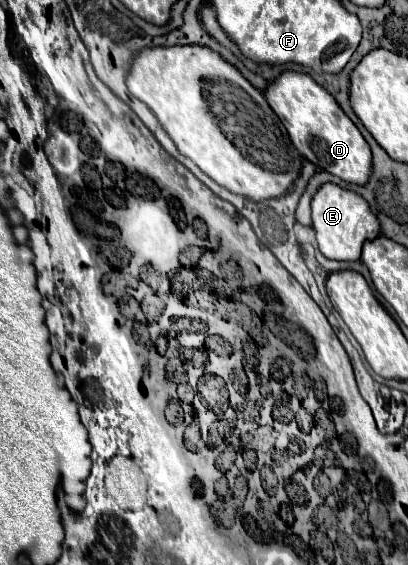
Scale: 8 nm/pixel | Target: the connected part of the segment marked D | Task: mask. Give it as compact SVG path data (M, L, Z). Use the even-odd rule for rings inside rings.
M288 70L266 86L264 98L304 158L316 164L316 168L322 168L346 182L366 184L366 176L370 176L370 146L354 122L342 112L342 108L338 108L336 100L320 84L316 84L308 74Z

